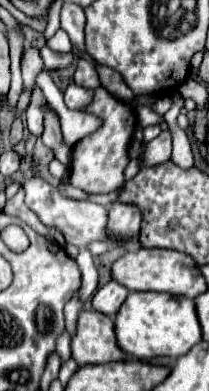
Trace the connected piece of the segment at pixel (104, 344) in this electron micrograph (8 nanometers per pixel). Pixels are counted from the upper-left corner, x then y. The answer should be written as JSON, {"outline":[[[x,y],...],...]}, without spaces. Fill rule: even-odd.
{"outline":[[[82,310],[78,314],[76,336],[72,338],[72,358],[84,364],[106,364],[126,360],[126,354],[116,346],[112,318],[96,310]]]}

